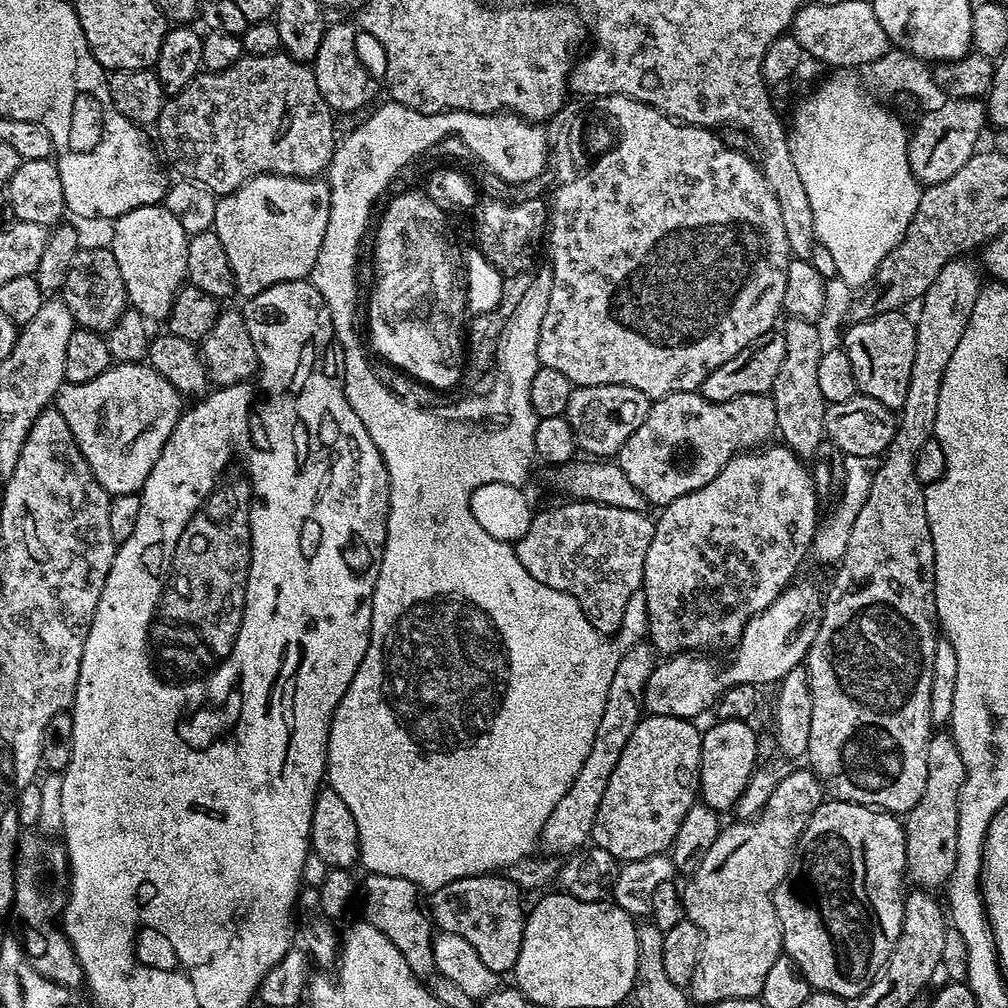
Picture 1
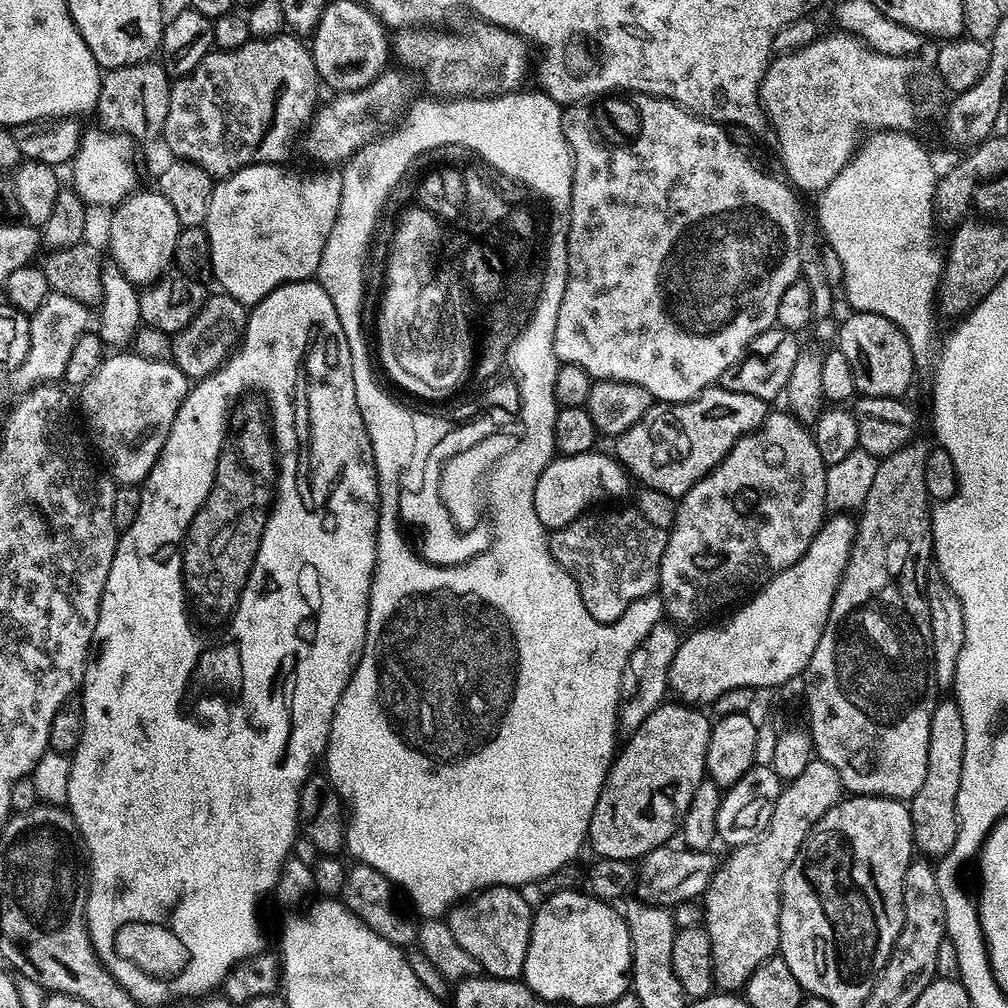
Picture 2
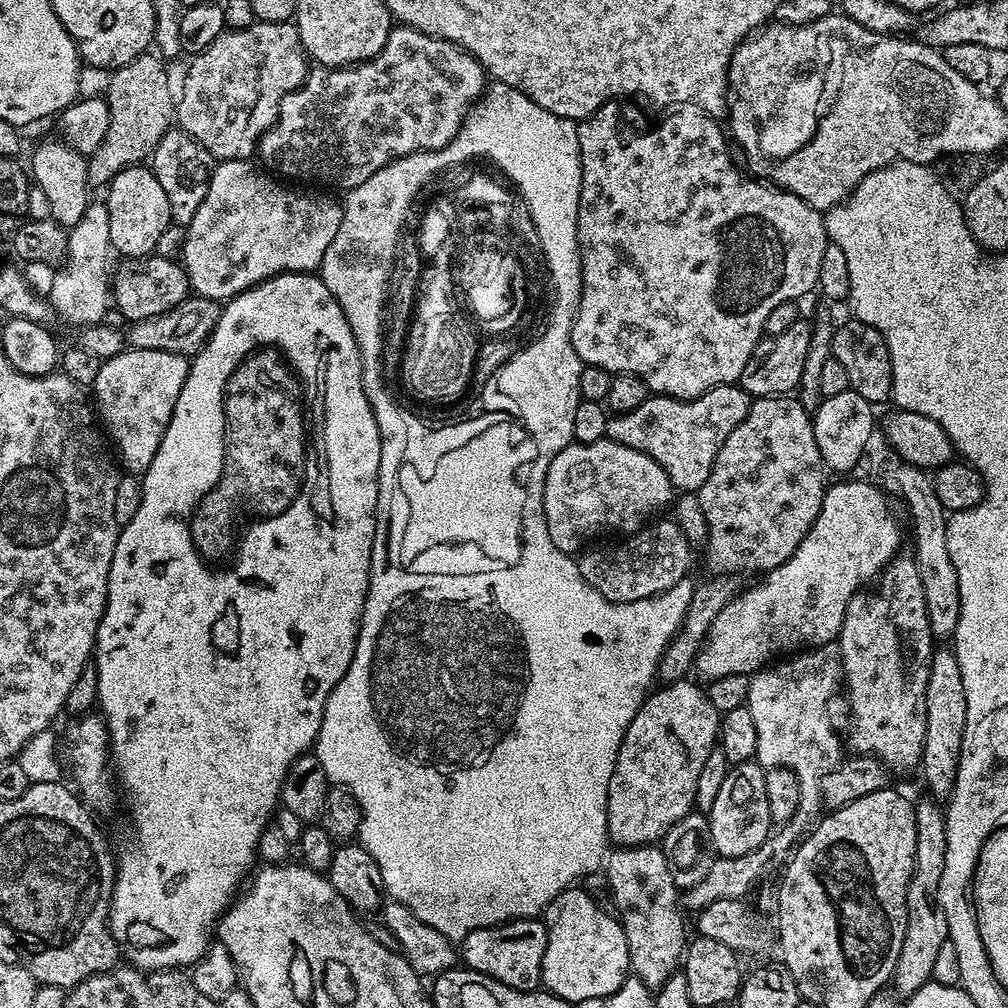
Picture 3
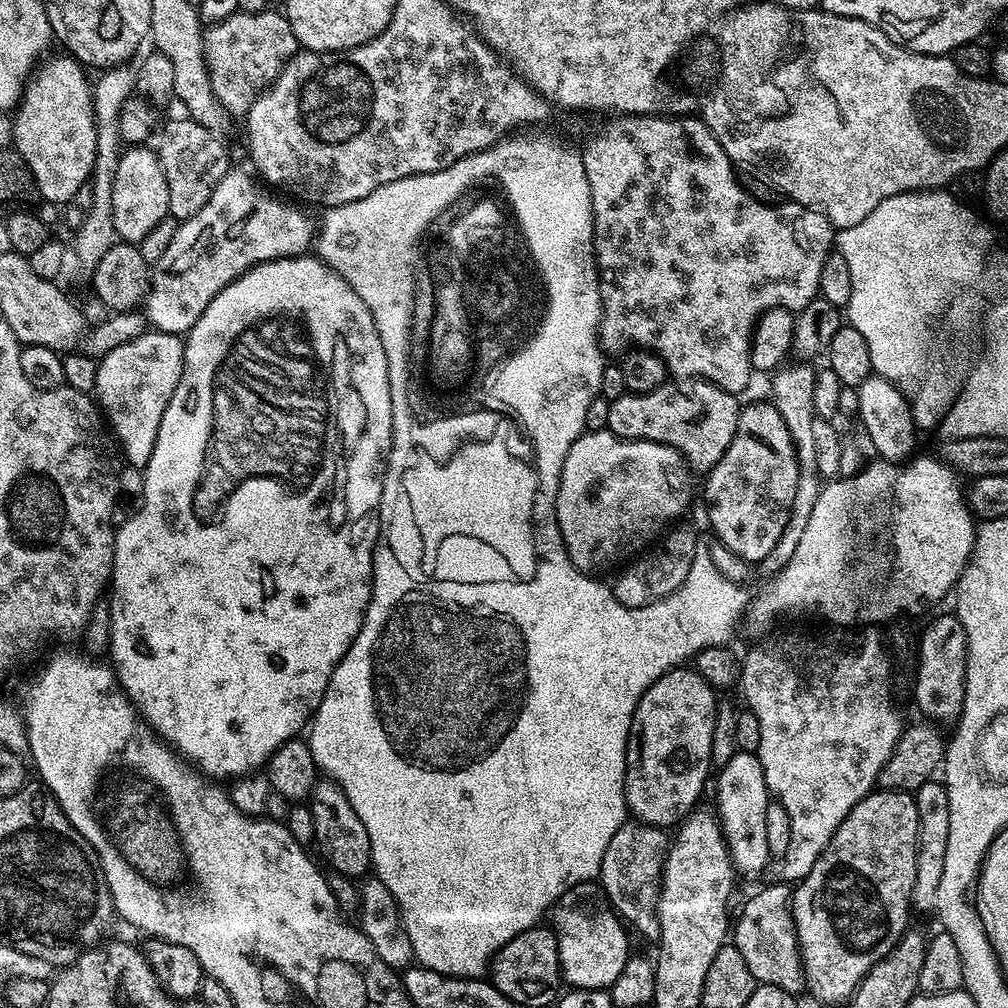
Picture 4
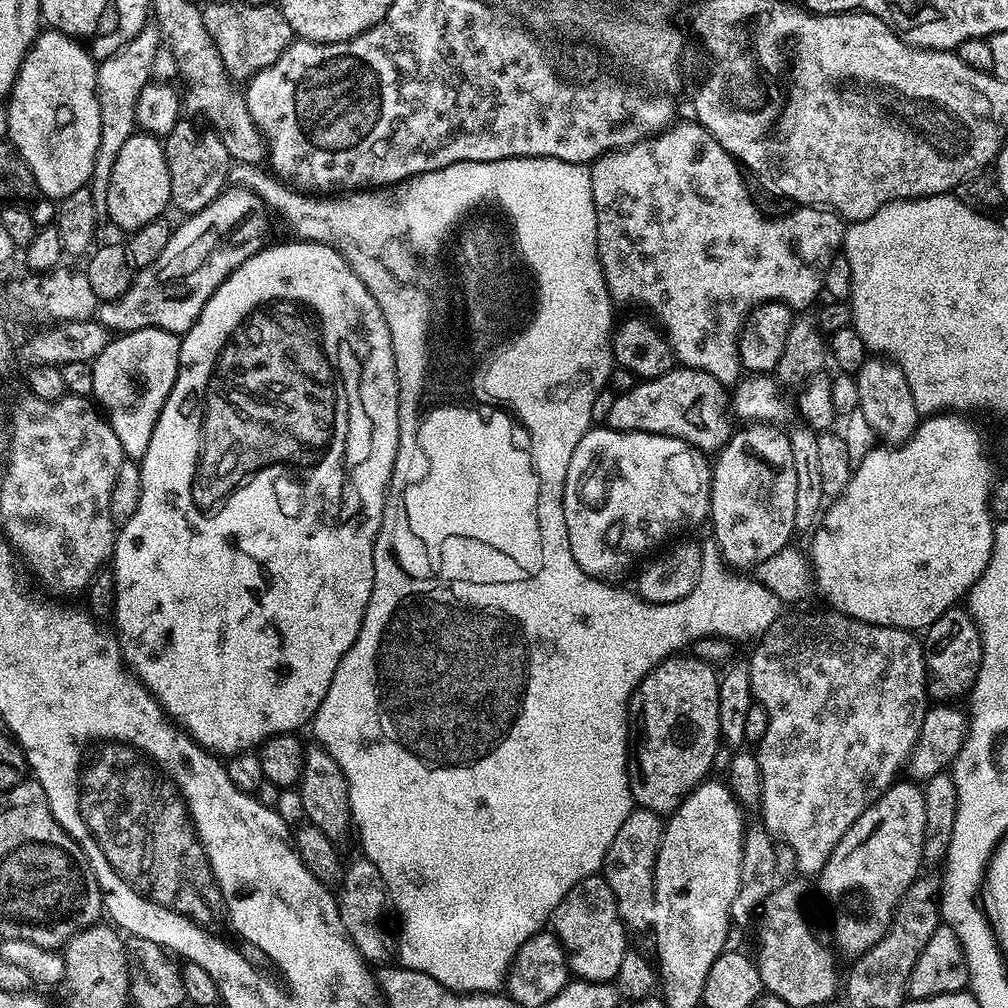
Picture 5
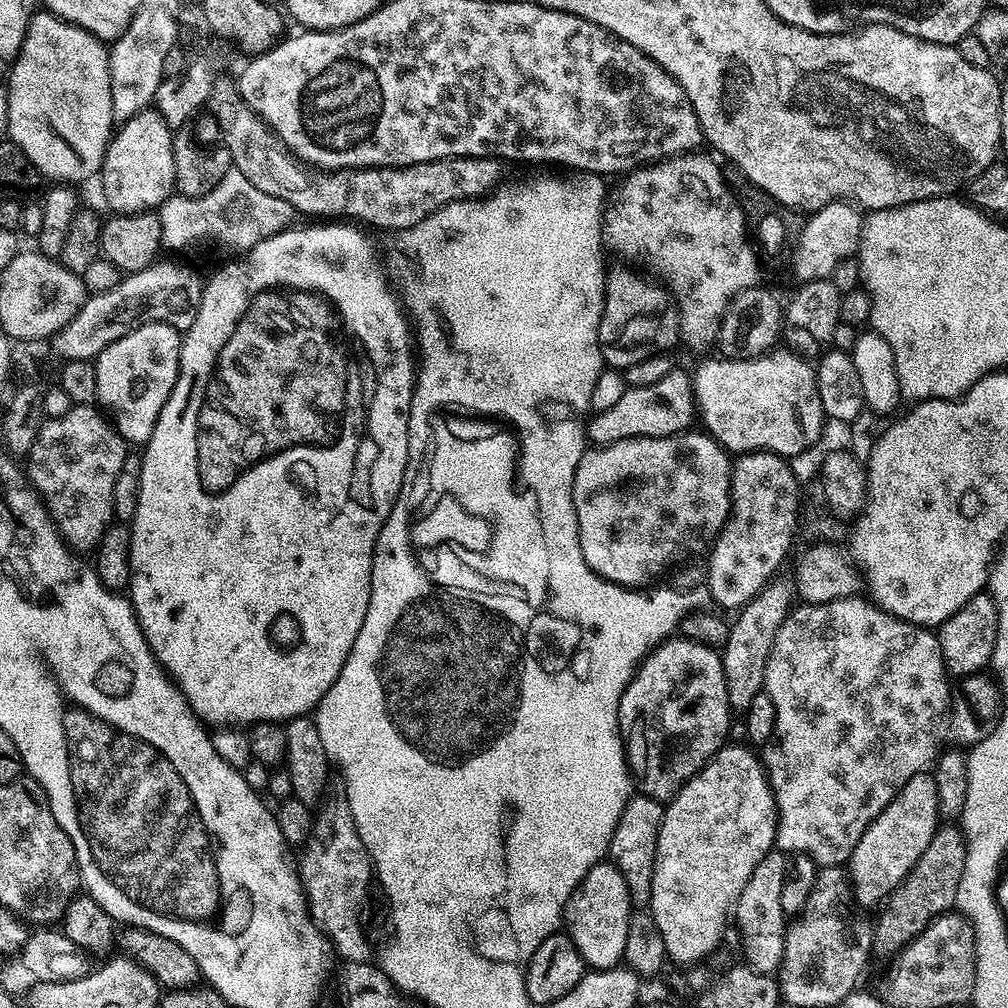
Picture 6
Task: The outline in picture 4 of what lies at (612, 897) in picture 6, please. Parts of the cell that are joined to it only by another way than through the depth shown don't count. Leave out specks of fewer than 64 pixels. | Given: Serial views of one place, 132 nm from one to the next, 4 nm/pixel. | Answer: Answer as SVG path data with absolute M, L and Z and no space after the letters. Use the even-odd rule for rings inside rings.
M599 883L579 884L566 890L566 894L556 901L551 916L563 983L572 988L611 989L618 974L622 974L622 966L626 966L630 949L628 936L624 933L625 925L609 904Z

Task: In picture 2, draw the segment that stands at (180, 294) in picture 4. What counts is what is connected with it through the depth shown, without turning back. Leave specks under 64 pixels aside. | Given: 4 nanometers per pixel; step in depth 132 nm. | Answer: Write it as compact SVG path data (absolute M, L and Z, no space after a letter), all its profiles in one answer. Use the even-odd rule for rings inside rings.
M251 164L213 187L208 217L202 225L208 234L212 255L211 275L223 291L245 306L254 306L281 284L312 280L322 262L322 250L340 213L343 175L336 170L316 170L309 176L284 164Z

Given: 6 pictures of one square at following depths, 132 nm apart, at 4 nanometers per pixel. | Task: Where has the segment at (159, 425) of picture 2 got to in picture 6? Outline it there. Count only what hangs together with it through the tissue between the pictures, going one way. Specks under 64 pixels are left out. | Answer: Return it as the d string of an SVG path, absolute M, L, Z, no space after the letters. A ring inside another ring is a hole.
M143 324L138 330L123 336L118 342L106 346L94 363L98 370L98 394L96 399L99 407L110 417L111 423L122 439L129 445L147 445L154 434L154 426L166 406L168 396L174 390L176 379L180 373L181 333L169 324Z

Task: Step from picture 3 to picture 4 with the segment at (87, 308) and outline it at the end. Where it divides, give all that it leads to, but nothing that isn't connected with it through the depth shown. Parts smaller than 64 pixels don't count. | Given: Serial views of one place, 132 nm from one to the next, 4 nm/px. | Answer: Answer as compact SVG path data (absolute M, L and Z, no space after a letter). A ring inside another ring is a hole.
M117 66L99 73L92 88L92 113L96 116L96 161L92 167L90 189L92 201L88 204L88 213L84 221L76 228L76 237L70 240L70 252L74 257L74 264L85 270L98 266L98 262L117 243L118 237L114 230L114 206L112 205L112 183L114 174L118 170L118 162L122 155L120 129L116 123L124 109L124 101L133 99L136 86L136 73L131 67Z

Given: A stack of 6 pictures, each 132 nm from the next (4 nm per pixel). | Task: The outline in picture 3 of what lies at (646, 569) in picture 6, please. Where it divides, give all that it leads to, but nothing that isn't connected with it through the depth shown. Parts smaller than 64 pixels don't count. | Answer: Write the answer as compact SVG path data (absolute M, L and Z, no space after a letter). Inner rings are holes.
M607 438L594 442L593 444L571 443L564 448L554 458L554 462L550 462L550 470L546 474L546 486L544 487L544 517L546 518L546 530L550 530L550 539L554 541L554 546L558 546L558 550L569 554L576 554L581 551L580 539L583 536L600 536L603 532L624 532L620 534L631 534L640 531L653 519L651 518L655 512L660 512L664 507L671 505L674 500L674 489L670 478L666 474L666 470L662 470L662 466L658 466L658 462L654 462L652 456L642 454L638 450L634 450L630 446L620 444L616 440Z

